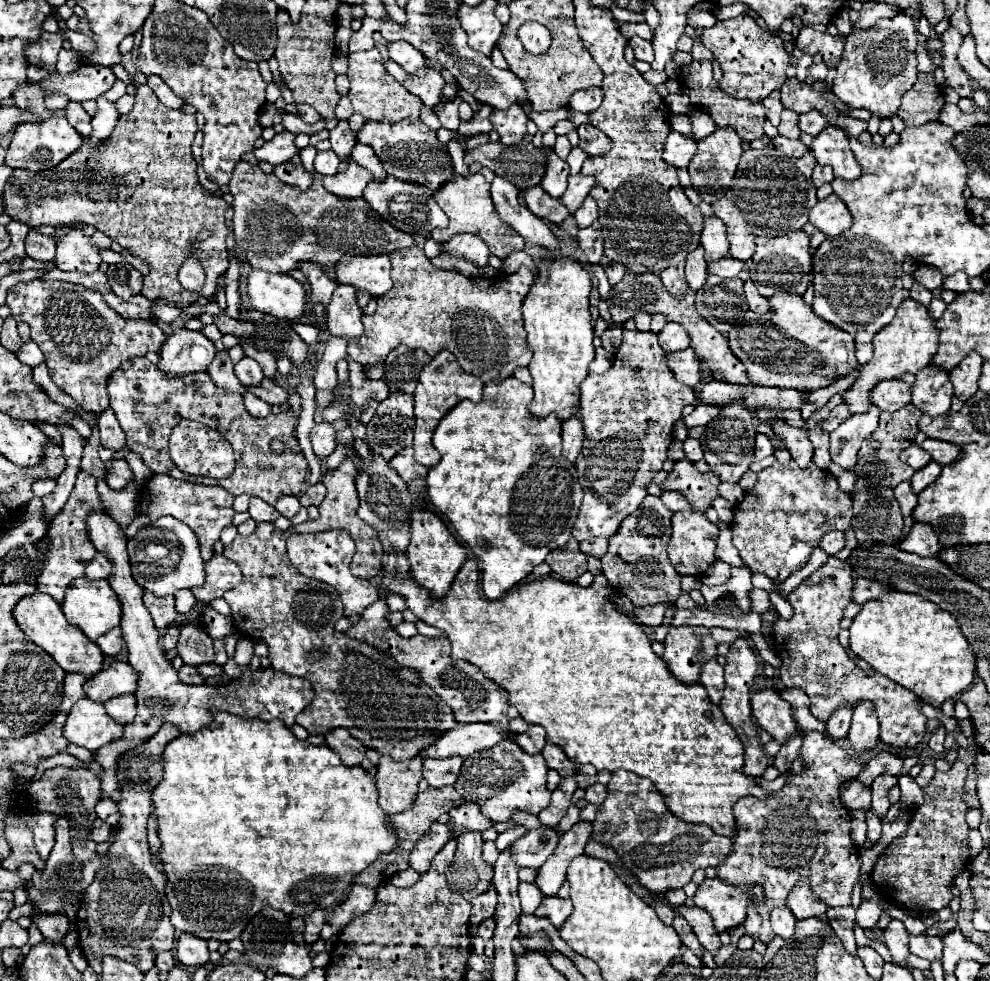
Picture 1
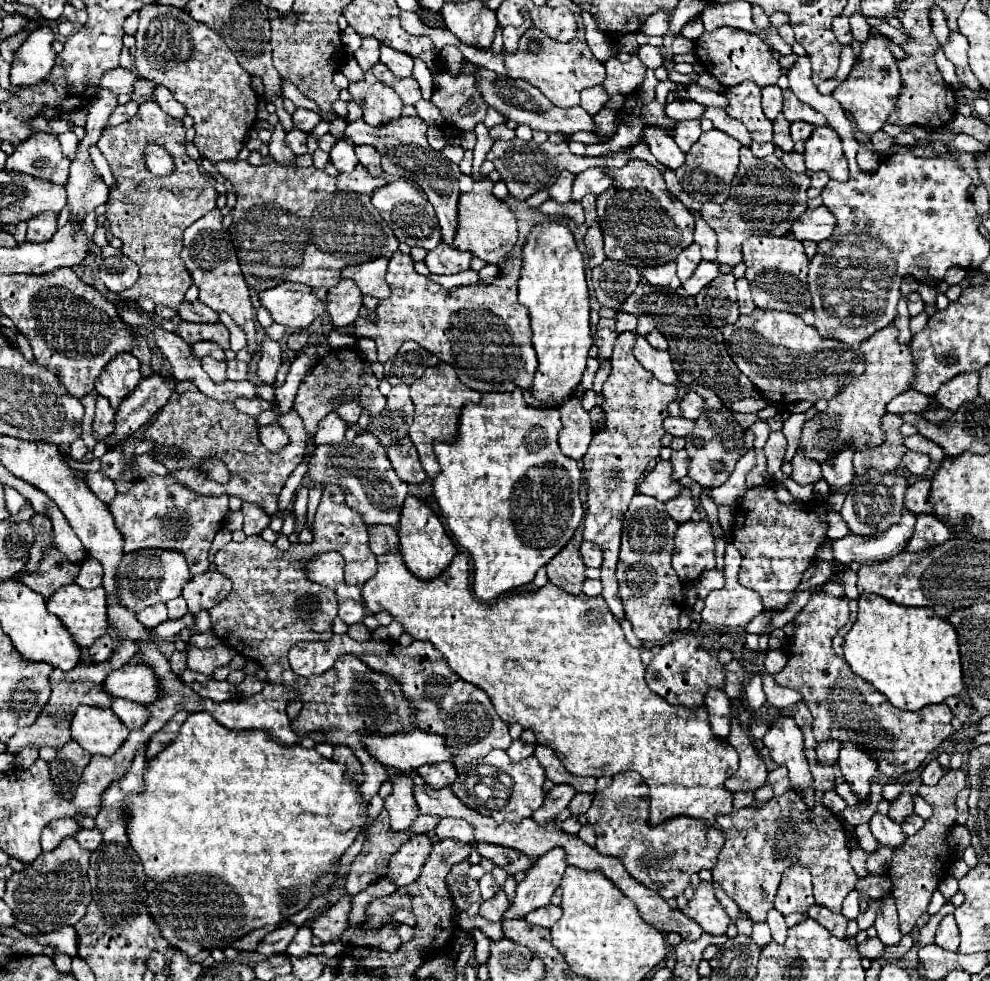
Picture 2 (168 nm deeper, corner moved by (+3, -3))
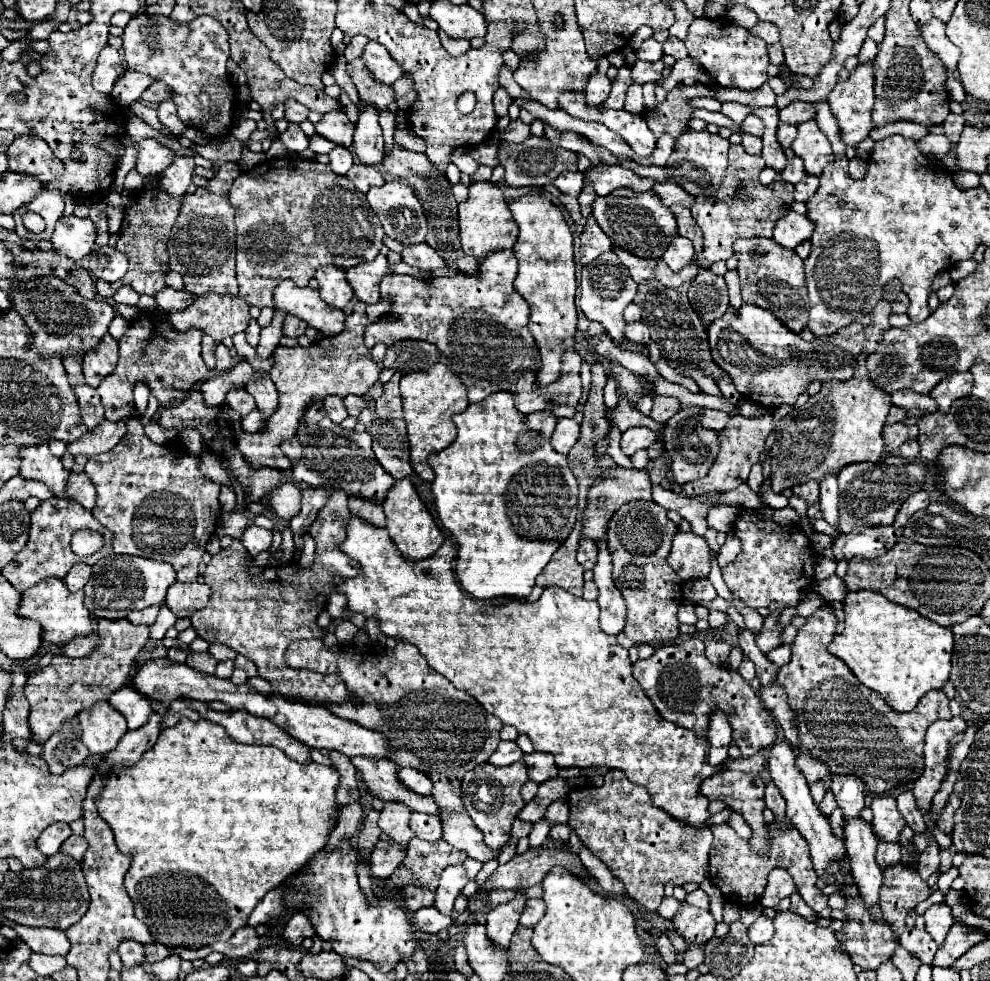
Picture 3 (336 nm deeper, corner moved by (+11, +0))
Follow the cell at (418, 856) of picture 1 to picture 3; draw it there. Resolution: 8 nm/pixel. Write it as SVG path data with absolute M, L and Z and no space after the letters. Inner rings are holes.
M377 842L371 852L371 872L375 880L385 880L393 874L393 870L403 862L405 852L397 848L393 842Z

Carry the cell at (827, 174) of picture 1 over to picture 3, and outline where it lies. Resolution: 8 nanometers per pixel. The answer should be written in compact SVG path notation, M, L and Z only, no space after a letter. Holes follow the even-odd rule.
M807 176L807 180L803 180L801 184L795 184L795 200L797 202L807 202L819 188L819 178L815 176Z

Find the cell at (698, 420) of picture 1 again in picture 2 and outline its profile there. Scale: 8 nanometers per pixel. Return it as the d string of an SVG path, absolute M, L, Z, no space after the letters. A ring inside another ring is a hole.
M669 417L669 419L665 419L665 429L667 429L667 433L671 433L671 435L675 435L675 437L691 435L693 429L695 429L695 425L697 425L697 421L685 419L685 417Z

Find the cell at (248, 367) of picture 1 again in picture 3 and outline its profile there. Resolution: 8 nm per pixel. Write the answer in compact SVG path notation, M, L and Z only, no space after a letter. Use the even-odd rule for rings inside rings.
M217 344L217 350L215 350L215 360L217 360L217 372L225 372L231 368L231 354L227 350L225 344Z

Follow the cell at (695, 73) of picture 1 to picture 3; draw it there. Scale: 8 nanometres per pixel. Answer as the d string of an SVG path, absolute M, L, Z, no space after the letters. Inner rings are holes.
M747 116L741 126L743 126L743 132L749 132L753 136L761 136L763 134L763 122L757 116Z

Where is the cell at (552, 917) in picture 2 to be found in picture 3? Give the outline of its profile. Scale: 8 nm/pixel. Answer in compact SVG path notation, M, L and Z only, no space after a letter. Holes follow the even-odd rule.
M527 900L519 924L533 928L533 924L537 924L537 920L541 920L543 914L545 914L545 902L543 900Z

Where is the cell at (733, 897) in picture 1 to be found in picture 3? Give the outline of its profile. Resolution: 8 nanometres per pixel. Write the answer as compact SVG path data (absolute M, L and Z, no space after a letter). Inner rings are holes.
M683 904L673 918L675 930L691 944L705 944L715 936L715 920L709 910Z

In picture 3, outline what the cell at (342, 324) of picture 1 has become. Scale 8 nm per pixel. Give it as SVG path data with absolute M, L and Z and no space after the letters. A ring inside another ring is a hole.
M339 266L319 268L315 278L319 282L319 294L327 304L345 308L349 304L349 300L353 298L353 290L349 288L349 282L345 280L343 268L339 268Z

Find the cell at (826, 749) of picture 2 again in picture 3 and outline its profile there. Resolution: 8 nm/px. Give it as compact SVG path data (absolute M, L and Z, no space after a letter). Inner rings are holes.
M799 754L797 760L795 760L795 766L805 776L807 782L817 782L817 780L821 780L821 778L825 778L829 774L829 770L827 770L827 766L823 762L819 762L819 760L815 760L815 758L807 756L807 754Z

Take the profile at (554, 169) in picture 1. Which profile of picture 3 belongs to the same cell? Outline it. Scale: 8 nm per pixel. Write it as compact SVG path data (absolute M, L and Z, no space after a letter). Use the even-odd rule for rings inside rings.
M563 172L557 176L555 186L569 196L579 196L583 190L583 174L581 172Z

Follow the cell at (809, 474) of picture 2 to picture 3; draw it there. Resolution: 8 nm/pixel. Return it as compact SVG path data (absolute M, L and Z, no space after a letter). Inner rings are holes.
M805 482L801 486L795 486L793 494L803 498L807 502L807 506L813 506L819 502L819 484L817 482Z

